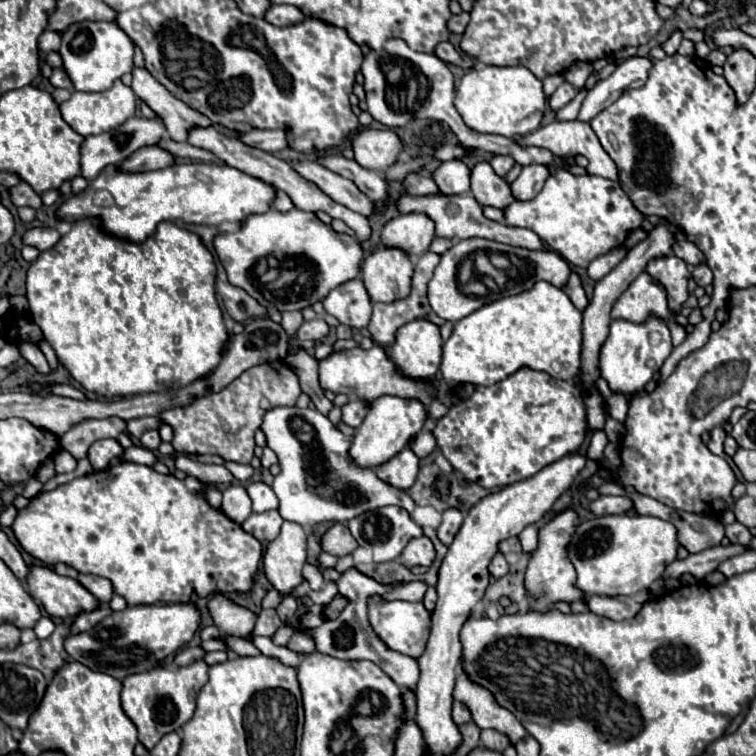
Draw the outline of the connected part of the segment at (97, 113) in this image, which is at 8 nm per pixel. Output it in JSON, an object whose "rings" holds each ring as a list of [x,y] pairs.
{"rings":[[[117,79],[111,89],[101,91],[101,93],[73,91],[71,99],[61,103],[61,115],[73,131],[77,131],[83,137],[89,137],[89,135],[105,133],[107,129],[115,129],[115,125],[123,125],[123,121],[127,121],[127,117],[133,117],[137,113],[135,101],[137,101],[137,97],[135,97],[133,89],[123,85],[121,79]]]}

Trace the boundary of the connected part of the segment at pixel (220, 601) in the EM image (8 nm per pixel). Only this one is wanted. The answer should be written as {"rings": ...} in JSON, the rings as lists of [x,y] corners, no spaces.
{"rings":[[[215,595],[209,601],[209,609],[211,609],[211,617],[213,617],[215,625],[221,631],[235,635],[235,637],[251,639],[251,629],[253,629],[255,619],[257,619],[255,613],[231,603],[225,595]]]}

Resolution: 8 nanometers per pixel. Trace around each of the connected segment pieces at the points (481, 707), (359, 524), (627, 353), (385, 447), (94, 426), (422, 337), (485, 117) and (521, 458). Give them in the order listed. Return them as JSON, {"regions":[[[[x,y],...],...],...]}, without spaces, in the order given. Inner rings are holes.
{"regions":[[[[463,671],[459,673],[459,677],[455,681],[453,697],[469,707],[473,721],[481,729],[497,729],[497,731],[505,733],[511,739],[511,743],[517,743],[519,739],[523,739],[527,735],[527,731],[515,719],[515,715],[511,711],[503,709],[495,701],[495,697],[491,697],[491,693],[487,693],[487,689],[483,689],[481,685],[475,685],[475,681],[471,681],[471,677],[467,677],[467,673],[463,673]]],[[[383,507],[383,509],[361,513],[359,517],[353,517],[347,525],[349,525],[349,531],[355,537],[355,541],[361,547],[365,547],[365,549],[369,549],[373,553],[375,563],[395,559],[397,555],[401,555],[401,551],[405,549],[405,545],[411,539],[423,535],[423,529],[417,523],[411,521],[411,517],[409,517],[409,513],[405,509],[399,509],[399,507]]],[[[649,315],[649,319],[643,323],[613,319],[607,341],[601,345],[599,351],[599,371],[601,377],[609,383],[611,391],[617,393],[641,391],[651,381],[653,373],[661,369],[663,361],[671,355],[671,351],[673,345],[671,345],[669,327],[661,317]]],[[[383,395],[375,399],[369,407],[365,421],[361,423],[361,427],[357,429],[351,441],[351,449],[349,449],[351,461],[355,461],[355,465],[363,469],[367,467],[373,469],[387,463],[391,457],[395,457],[399,451],[403,451],[409,445],[409,441],[421,431],[425,419],[427,419],[425,405],[419,403],[417,399],[401,399],[391,395]]],[[[107,417],[107,419],[87,419],[75,427],[71,427],[65,435],[61,435],[61,445],[65,451],[69,451],[75,459],[87,457],[87,451],[93,441],[115,437],[123,433],[127,423],[119,417]]],[[[429,319],[405,323],[391,347],[391,359],[407,377],[435,379],[441,363],[441,333]]],[[[483,65],[481,69],[469,69],[455,93],[455,107],[469,129],[503,137],[527,135],[539,129],[545,103],[547,97],[543,93],[543,83],[523,65]]],[[[521,369],[495,385],[475,389],[475,393],[465,401],[453,403],[449,413],[437,421],[433,435],[441,453],[467,481],[475,481],[483,487],[503,487],[523,481],[543,467],[579,451],[587,439],[585,399],[571,381],[553,379],[543,371]]]]}

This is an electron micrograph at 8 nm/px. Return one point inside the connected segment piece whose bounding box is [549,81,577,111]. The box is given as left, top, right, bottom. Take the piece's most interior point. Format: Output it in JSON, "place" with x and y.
{"place":[564,94]}

